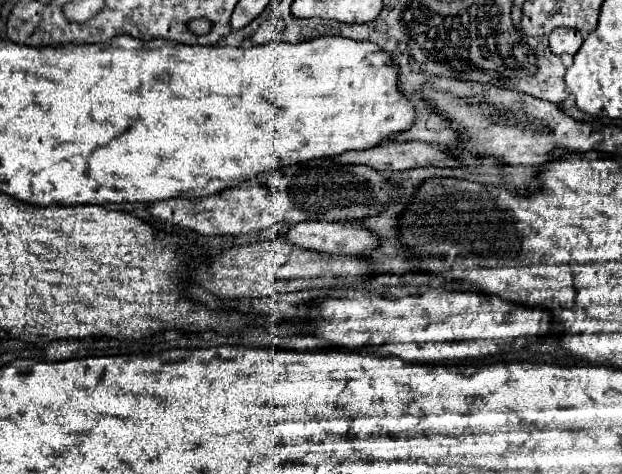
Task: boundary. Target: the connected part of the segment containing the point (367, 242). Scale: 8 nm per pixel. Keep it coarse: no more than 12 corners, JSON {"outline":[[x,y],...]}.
{"outline":[[303,221],[289,225],[291,245],[329,255],[377,247],[365,227]]}

